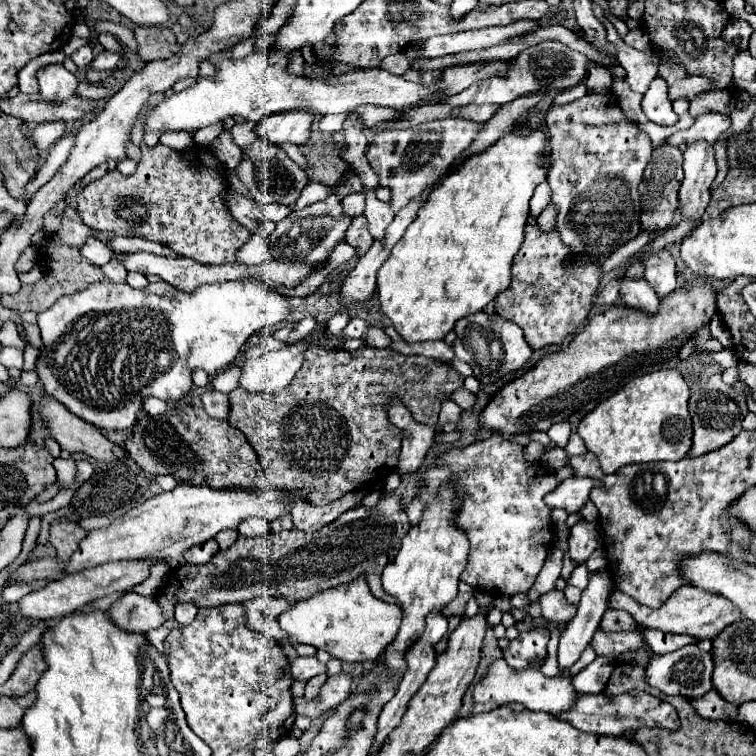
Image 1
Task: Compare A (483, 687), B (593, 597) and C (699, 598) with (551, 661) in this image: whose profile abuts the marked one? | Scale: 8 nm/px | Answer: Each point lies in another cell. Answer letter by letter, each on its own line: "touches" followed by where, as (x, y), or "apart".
A: touches (547, 676)
B: touches (558, 651)
C: apart

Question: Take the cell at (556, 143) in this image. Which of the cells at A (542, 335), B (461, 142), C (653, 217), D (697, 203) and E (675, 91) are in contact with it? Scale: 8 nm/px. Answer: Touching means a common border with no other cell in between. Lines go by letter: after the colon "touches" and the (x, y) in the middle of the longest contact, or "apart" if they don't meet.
A: touches (562, 241)
B: apart
C: touches (640, 193)
D: apart
E: apart

